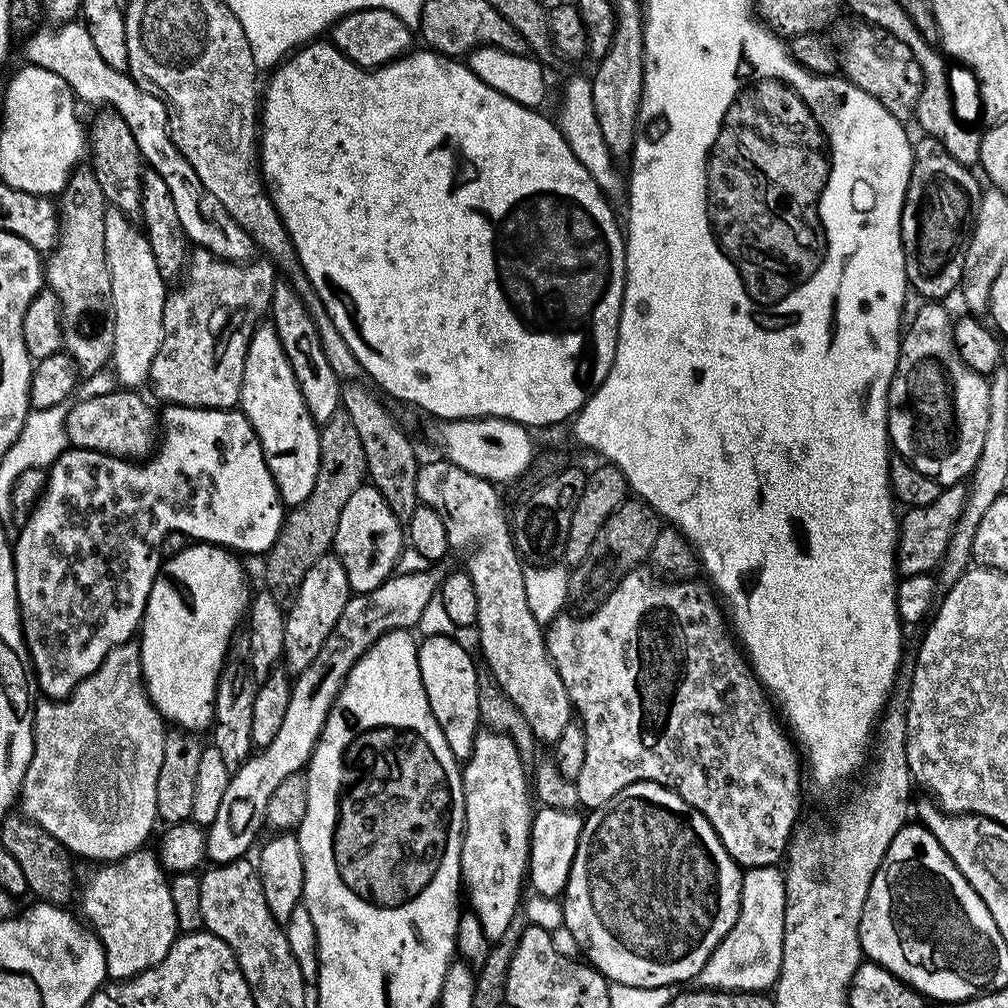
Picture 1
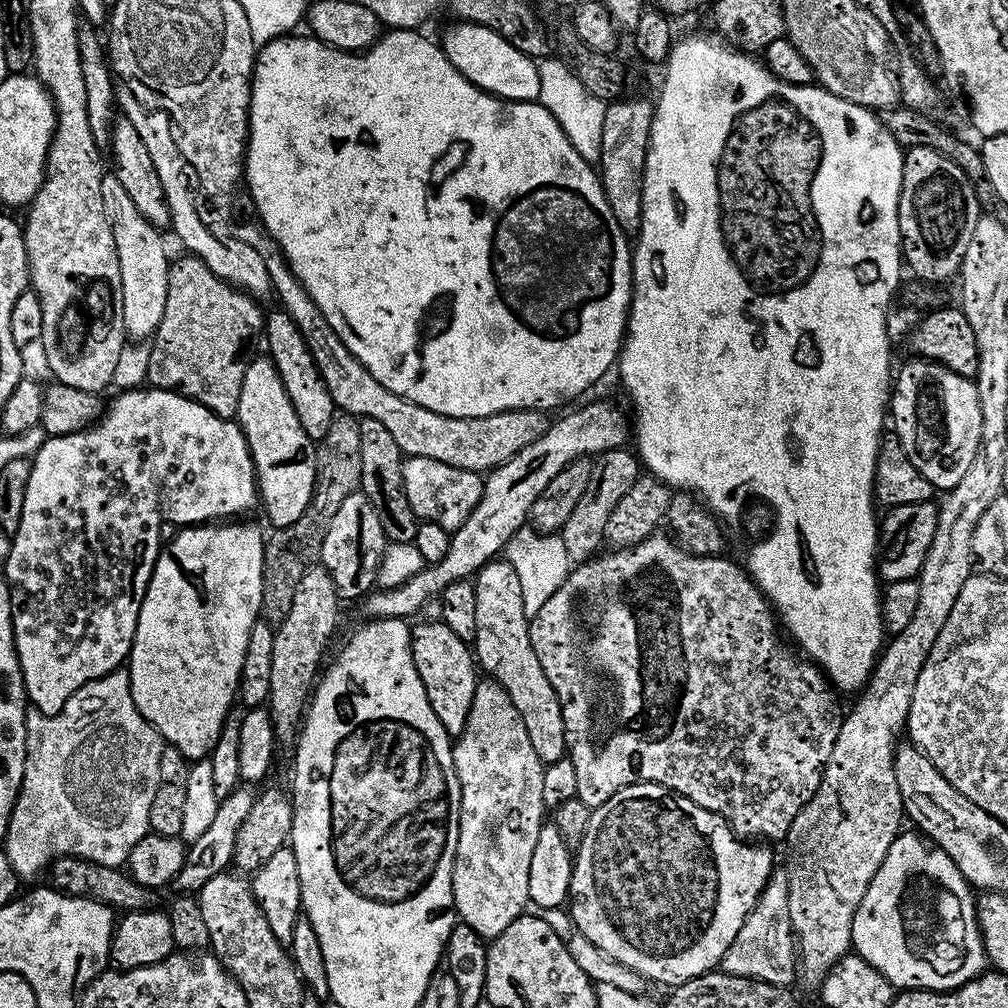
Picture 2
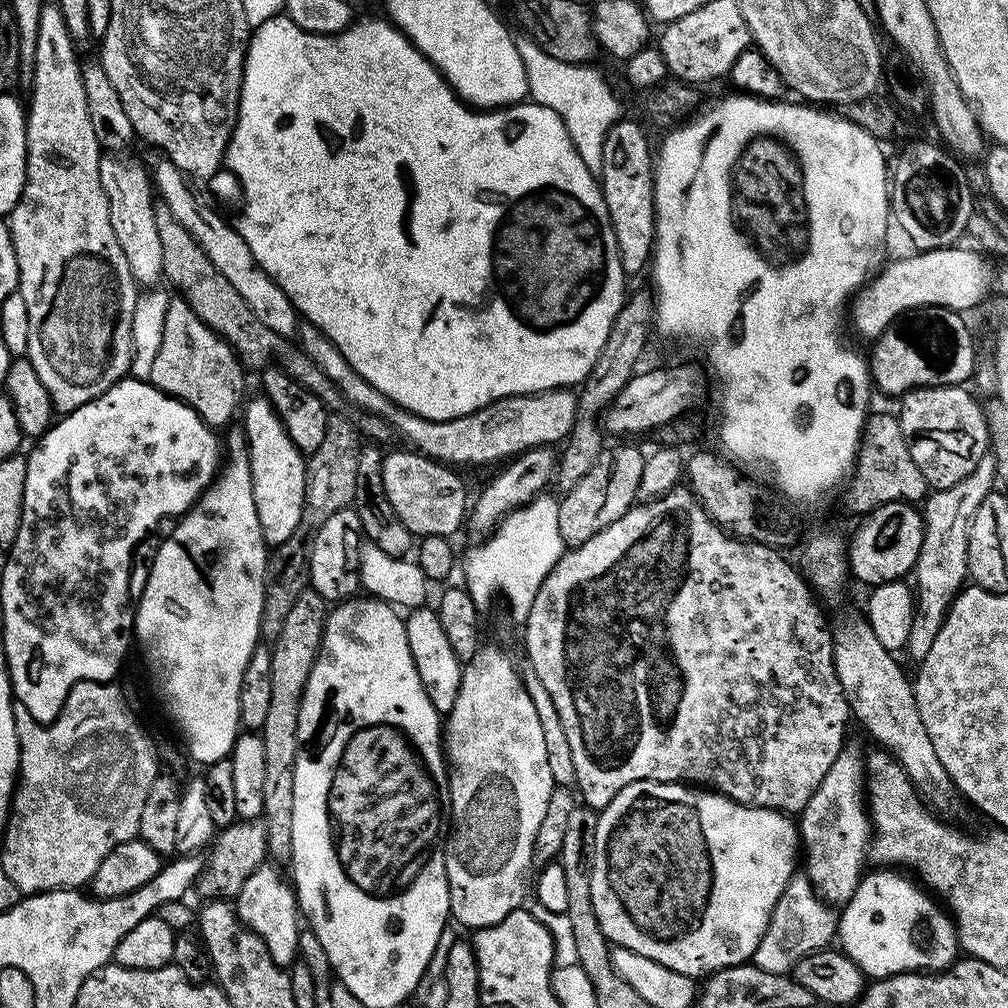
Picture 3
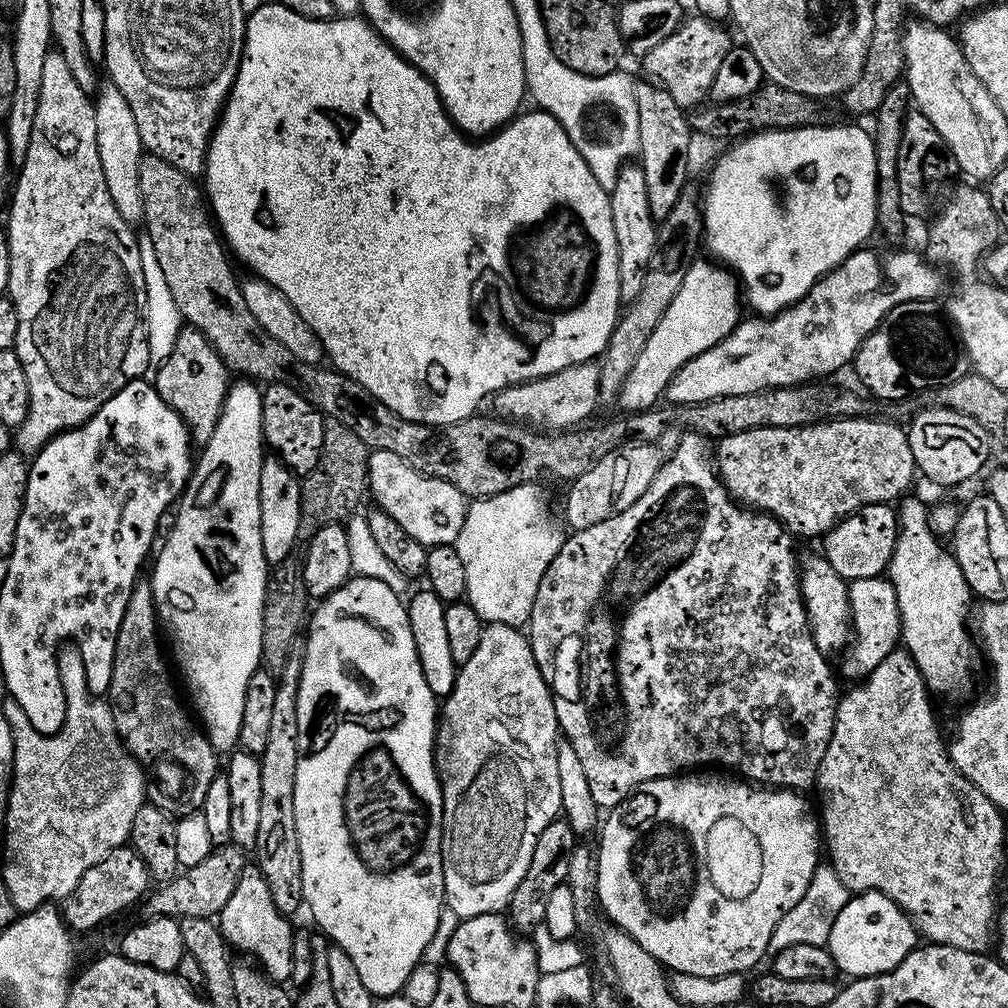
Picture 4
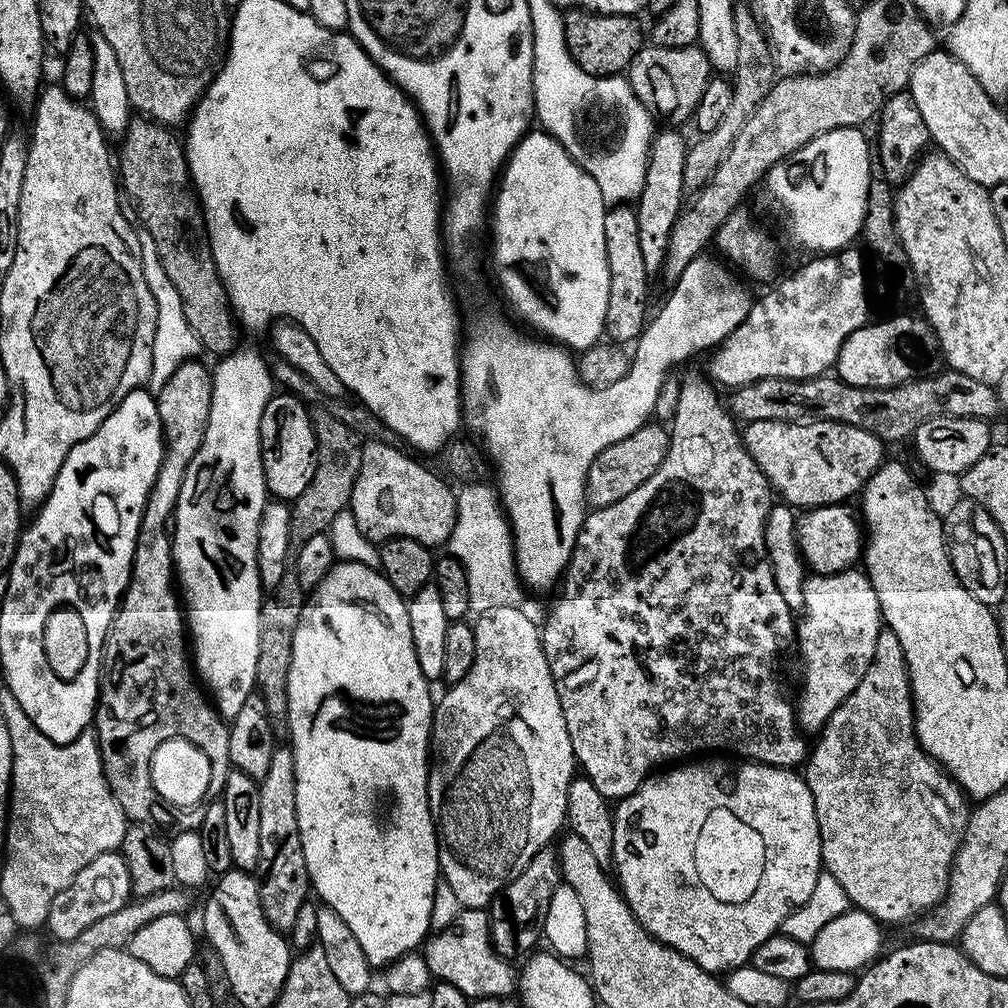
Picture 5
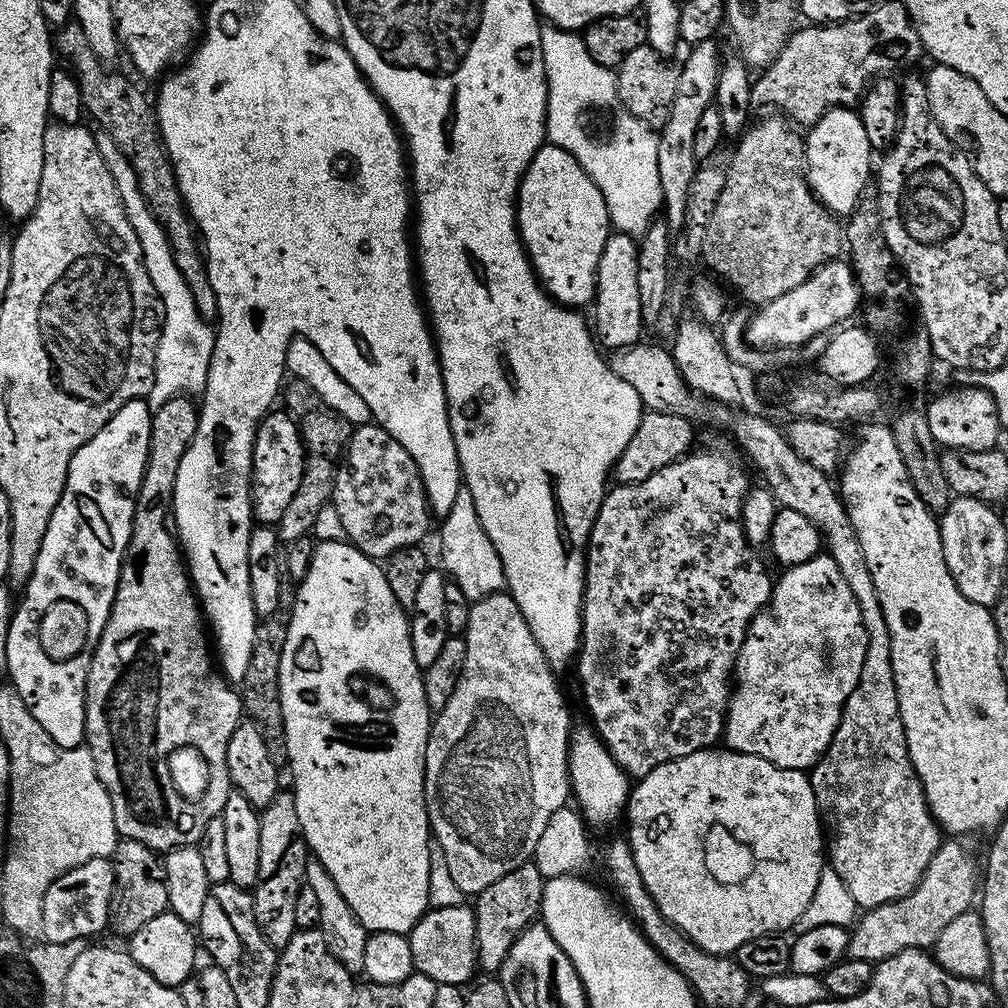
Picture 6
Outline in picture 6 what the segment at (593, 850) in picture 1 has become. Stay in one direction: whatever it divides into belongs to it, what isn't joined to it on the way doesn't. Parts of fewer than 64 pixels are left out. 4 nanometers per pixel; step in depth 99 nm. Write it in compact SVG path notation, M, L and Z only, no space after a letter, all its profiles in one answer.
M727 746L703 748L694 754L662 762L662 766L654 766L650 774L639 777L631 789L626 805L627 820L626 839L634 856L634 866L638 866L638 874L642 876L642 882L650 898L656 903L656 909L664 917L664 921L683 934L687 940L697 944L702 951L715 956L735 953L736 948L742 946L742 942L750 942L750 938L780 934L788 930L784 929L788 927L791 929L802 910L810 906L810 898L814 898L814 890L818 887L818 874L826 864L826 856L822 851L820 810L816 807L809 773L774 766L774 762L766 762L766 758L758 758L745 752L734 752Z

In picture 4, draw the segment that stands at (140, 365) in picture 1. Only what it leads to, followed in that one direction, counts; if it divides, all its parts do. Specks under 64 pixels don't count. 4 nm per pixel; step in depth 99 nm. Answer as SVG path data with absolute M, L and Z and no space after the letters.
M104 82L94 93L94 130L98 138L98 158L102 162L102 174L106 174L106 186L110 186L110 198L114 198L114 206L118 206L118 214L129 222L143 221L142 194L138 191L138 166L146 149L138 134L138 125L134 123L134 114L126 98L122 98L122 90L110 82Z

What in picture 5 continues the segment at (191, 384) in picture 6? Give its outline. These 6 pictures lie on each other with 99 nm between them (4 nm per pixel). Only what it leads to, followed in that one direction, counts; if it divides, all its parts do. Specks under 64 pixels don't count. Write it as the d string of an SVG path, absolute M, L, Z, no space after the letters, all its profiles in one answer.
M137 227L138 246L140 247L140 261L142 262L142 274L146 274L146 286L150 286L150 294L154 294L154 302L157 306L157 322L154 330L154 354L152 355L152 369L147 387L159 390L166 386L166 378L178 370L188 360L197 359L202 349L200 340L192 333L186 322L186 314L182 314L182 298L178 298L178 290L174 290L170 278L166 278L166 270L162 270L162 262L158 258L158 249L154 246L154 238L150 238L150 230Z

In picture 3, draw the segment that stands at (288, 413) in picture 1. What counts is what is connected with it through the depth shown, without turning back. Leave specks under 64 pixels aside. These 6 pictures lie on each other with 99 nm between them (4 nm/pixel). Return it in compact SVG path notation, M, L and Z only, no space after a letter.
M257 394L247 404L248 401L242 408L242 416L244 412L242 431L248 444L254 506L258 510L258 522L262 526L264 543L275 546L286 542L286 538L294 534L302 518L308 465L305 453L300 452L298 446L294 446L294 442L290 442L290 434L286 434L284 423L278 418L268 397Z

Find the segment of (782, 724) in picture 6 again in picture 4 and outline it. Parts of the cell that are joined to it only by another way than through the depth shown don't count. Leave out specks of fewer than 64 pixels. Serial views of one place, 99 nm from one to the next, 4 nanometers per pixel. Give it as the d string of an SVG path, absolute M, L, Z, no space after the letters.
M883 575L851 581L848 584L848 614L852 637L846 648L848 661L844 664L844 672L848 676L863 678L901 643L900 611L894 586Z

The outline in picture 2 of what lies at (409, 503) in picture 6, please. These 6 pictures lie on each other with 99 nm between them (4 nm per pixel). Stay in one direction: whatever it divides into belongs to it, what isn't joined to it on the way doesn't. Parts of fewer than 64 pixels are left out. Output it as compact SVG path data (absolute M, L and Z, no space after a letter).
M410 456L405 459L402 466L402 486L406 492L406 502L410 502L410 510L414 510L417 521L429 520L442 526L451 534L458 526L462 526L462 522L466 522L470 510L478 506L478 498L482 496L484 489L484 480L479 472L462 470L458 466L446 466L446 462L438 462L434 458Z

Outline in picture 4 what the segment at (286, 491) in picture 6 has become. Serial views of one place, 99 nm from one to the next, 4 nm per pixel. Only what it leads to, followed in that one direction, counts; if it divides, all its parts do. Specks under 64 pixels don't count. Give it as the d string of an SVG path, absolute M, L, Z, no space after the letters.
M269 384L262 392L262 430L264 442L278 454L280 463L285 464L297 477L303 478L318 466L322 450L322 434L326 417L313 404L306 402L298 390L290 390L285 384Z

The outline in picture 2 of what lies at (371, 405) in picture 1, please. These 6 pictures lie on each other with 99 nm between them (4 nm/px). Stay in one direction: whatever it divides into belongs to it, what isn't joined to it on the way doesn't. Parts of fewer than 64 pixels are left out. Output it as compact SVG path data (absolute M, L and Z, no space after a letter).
M374 418L360 420L358 438L362 441L362 478L359 491L370 498L370 506L374 506L374 514L378 514L382 534L386 534L389 542L413 543L418 521L414 510L410 510L410 502L406 502L406 492L402 486L402 466L406 459L404 452L398 442L394 442L393 436L380 423L374 422Z

